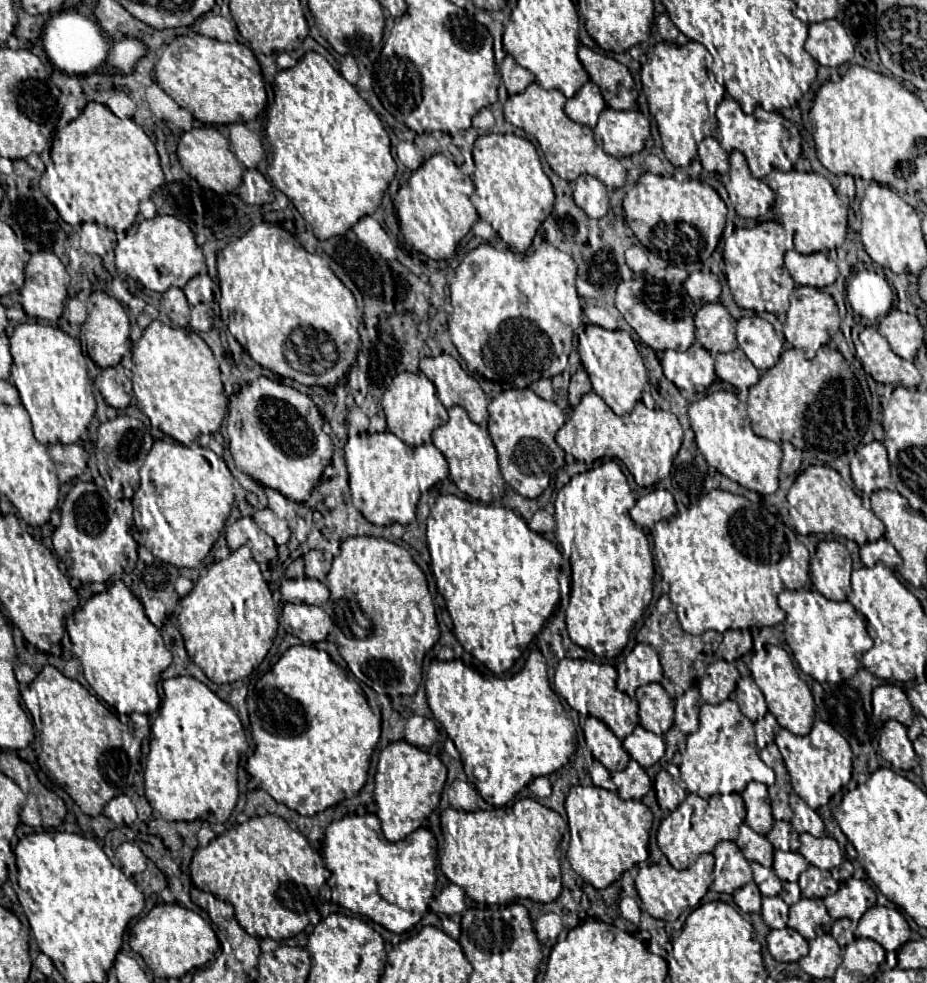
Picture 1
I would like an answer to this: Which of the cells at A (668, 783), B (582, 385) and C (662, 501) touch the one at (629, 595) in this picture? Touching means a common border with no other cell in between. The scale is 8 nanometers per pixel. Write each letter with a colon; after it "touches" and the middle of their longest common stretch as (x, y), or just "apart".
A: apart
B: apart
C: touches (633, 520)

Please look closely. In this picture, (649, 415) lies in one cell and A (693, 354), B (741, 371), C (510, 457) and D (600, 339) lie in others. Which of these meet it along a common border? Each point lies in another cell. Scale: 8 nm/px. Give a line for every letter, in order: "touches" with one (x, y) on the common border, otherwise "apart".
A: apart
B: apart
C: touches (556, 432)
D: touches (611, 408)

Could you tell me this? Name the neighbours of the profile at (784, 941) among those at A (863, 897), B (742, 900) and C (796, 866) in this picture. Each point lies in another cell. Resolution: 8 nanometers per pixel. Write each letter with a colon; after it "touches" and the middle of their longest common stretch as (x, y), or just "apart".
A: apart
B: apart
C: apart

